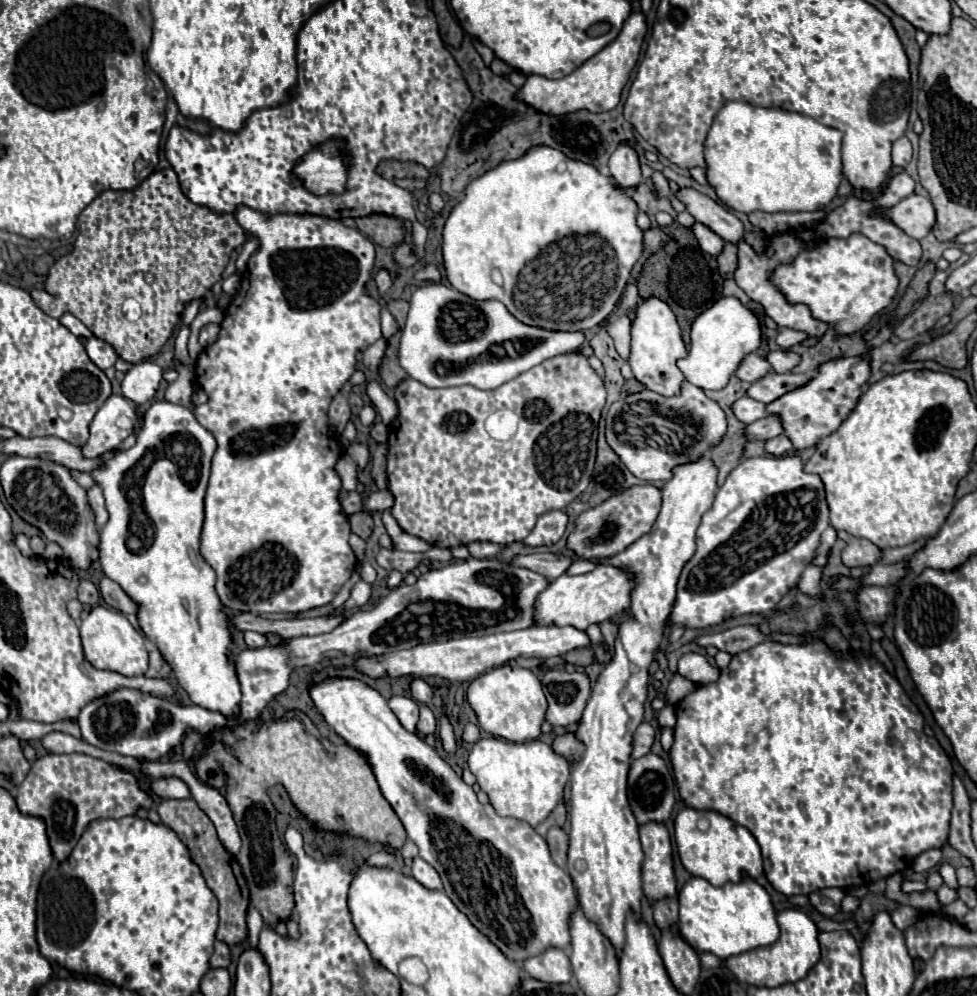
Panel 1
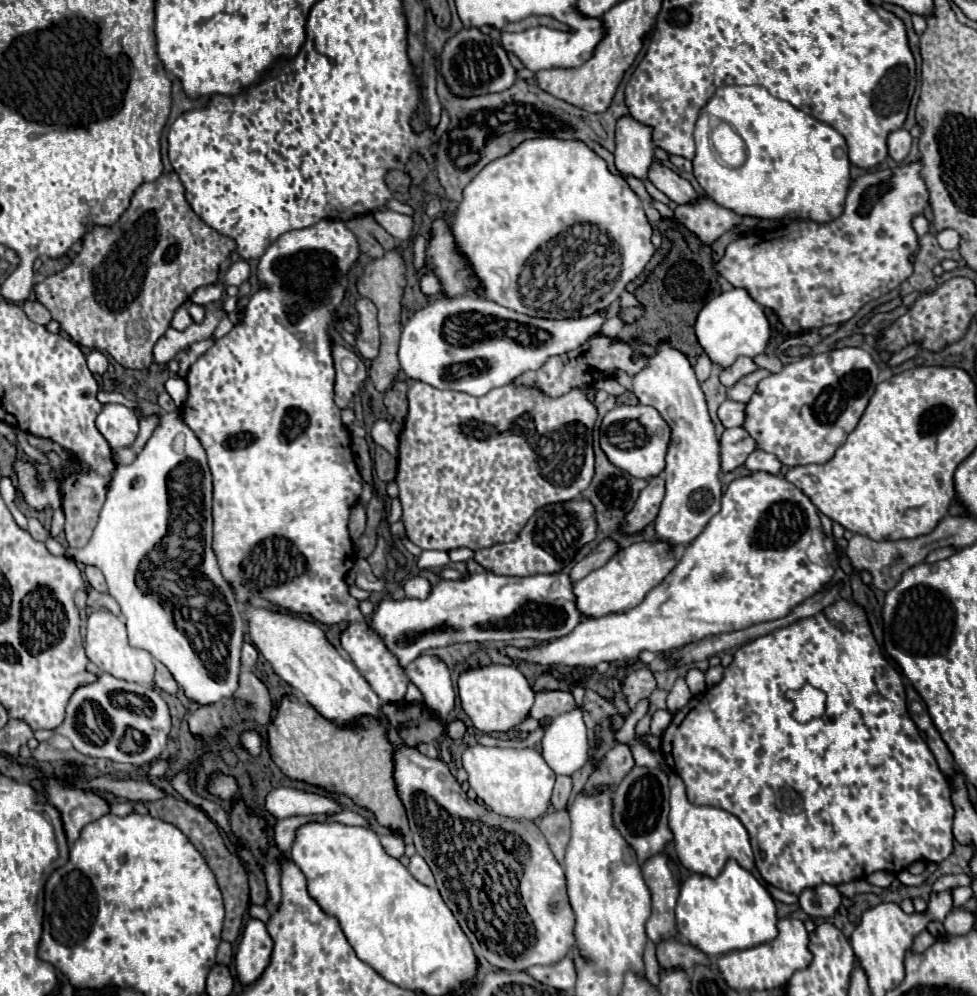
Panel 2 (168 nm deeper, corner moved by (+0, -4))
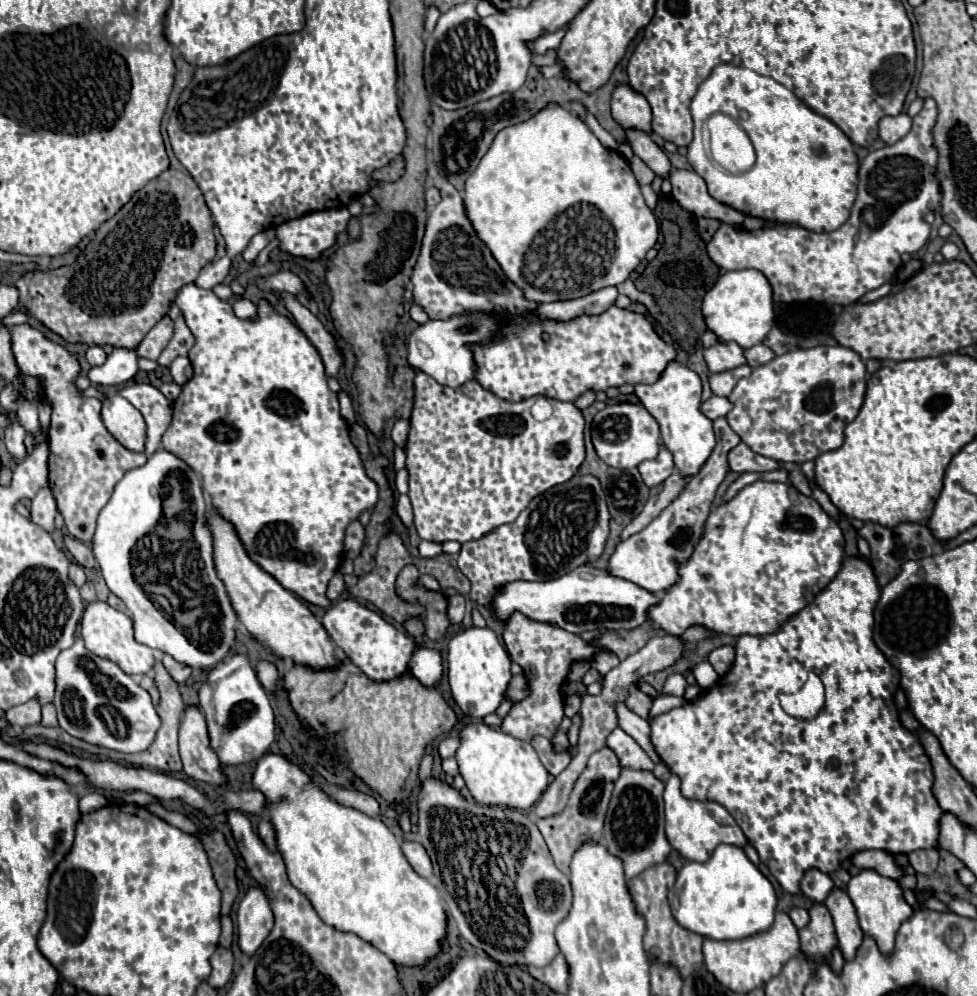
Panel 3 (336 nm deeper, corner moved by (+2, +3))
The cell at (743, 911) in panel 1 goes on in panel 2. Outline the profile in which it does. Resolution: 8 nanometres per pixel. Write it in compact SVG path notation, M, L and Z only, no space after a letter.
M728 860L716 878L692 874L680 888L676 906L678 932L708 956L722 956L770 942L778 934L776 922L778 918L772 896L754 874L742 868L736 860Z

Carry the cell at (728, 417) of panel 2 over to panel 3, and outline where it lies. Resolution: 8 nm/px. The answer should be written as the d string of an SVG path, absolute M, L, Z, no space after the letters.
M712 395L708 401L702 403L700 409L702 409L702 413L704 413L706 417L710 417L710 419L714 421L714 419L718 419L718 417L726 417L728 411L732 409L732 403L730 403L726 397L716 397L716 395Z

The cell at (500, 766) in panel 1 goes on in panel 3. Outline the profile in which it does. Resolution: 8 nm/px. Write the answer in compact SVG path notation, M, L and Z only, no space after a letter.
M484 723L466 725L460 731L462 743L456 751L460 775L466 781L472 797L482 805L500 805L528 811L542 797L548 787L548 771L540 763L536 751L528 741L516 739L508 733L496 731Z

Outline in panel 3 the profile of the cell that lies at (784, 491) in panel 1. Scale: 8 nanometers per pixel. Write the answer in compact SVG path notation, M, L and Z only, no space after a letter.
M756 481L740 489L732 499L724 501L708 515L704 537L696 543L692 557L678 565L678 583L668 587L656 605L648 607L648 623L652 629L664 629L680 635L688 625L704 625L714 633L732 637L772 633L790 615L804 609L814 597L836 577L844 561L844 537L834 519L820 505L804 497L790 483Z

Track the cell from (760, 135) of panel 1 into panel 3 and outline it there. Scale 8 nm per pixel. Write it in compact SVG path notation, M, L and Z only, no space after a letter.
M718 65L698 87L698 93L690 105L690 113L694 119L694 141L688 145L686 157L692 169L706 181L708 193L716 197L716 201L730 205L744 215L778 223L794 223L818 233L834 231L848 219L850 207L856 199L858 183L858 157L854 153L854 145L830 119L804 105L790 89L752 69L738 65Z

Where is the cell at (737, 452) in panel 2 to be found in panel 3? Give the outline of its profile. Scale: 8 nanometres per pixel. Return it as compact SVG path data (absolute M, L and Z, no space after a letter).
M724 417L714 421L714 433L716 433L718 443L710 459L698 471L698 475L692 477L688 487L648 527L628 537L626 541L618 543L616 551L608 559L608 573L612 573L614 577L632 581L634 585L640 585L642 589L648 589L650 593L662 593L664 589L668 589L670 585L678 581L676 567L690 557L696 541L700 539L704 521L710 513L714 493L728 473L728 453L740 443L740 437L730 429Z

